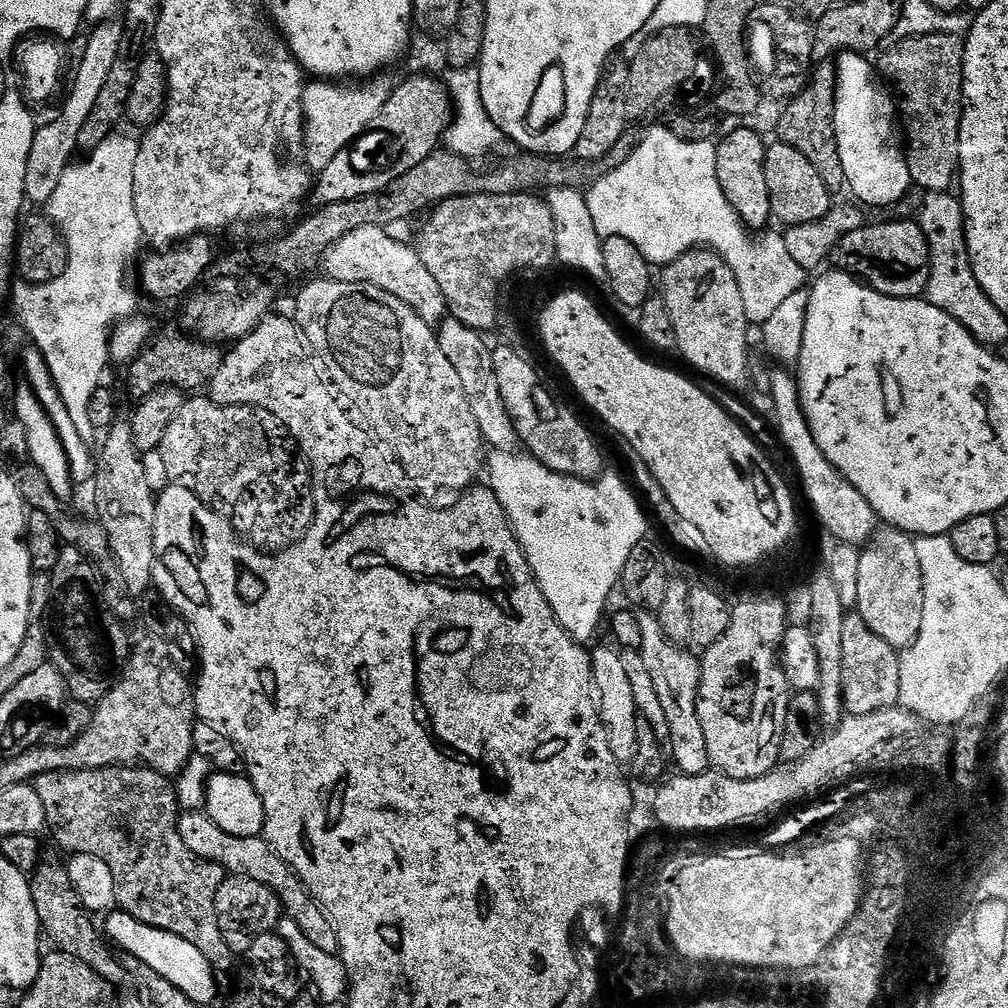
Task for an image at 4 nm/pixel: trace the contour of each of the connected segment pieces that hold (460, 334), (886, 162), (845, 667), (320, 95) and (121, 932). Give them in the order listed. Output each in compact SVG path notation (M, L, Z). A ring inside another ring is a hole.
M451 318L440 321L438 335L442 354L446 354L446 358L450 358L450 366L458 370L466 402L470 402L470 414L474 414L474 422L478 422L478 430L484 435L485 445L492 450L517 451L521 447L520 435L514 430L514 422L502 402L502 390L498 390L498 374L492 357L493 349L488 348L484 341L487 339L470 326Z
M842 52L835 61L834 130L847 191L852 191L855 199L869 209L888 208L913 187L912 175L898 123L898 105L891 91L878 79L873 61L871 64L868 60L871 59L867 55L858 52Z
M858 614L845 615L842 622L842 690L847 715L874 714L899 705L901 653L890 642L882 642Z
M376 78L365 88L351 88L348 82L308 82L304 85L304 155L313 173L319 174L359 136L375 125L382 106L392 95L393 81Z
M119 910L109 911L106 919L108 921L102 924L103 931L120 952L138 958L138 962L146 962L150 970L162 974L166 982L171 982L178 990L182 990L182 994L186 994L190 1002L198 1002L201 1006L215 1002L216 995L220 992L220 984L216 981L218 973L206 954L202 954L202 950L194 946L194 942L186 942L186 938L178 938L178 934L170 934L161 928L146 926L146 922L138 922L138 918Z

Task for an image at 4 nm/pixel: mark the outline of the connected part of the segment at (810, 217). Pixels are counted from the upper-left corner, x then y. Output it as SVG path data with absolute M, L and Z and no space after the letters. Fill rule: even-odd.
M783 142L769 143L766 154L766 187L770 189L770 206L773 217L784 226L818 222L834 207L834 193L822 182L806 154L798 154L794 146Z

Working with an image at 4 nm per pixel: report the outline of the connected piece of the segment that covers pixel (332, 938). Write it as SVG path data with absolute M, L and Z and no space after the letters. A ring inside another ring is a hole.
M204 810L185 811L180 817L180 833L182 842L186 842L186 850L190 850L190 854L194 854L199 860L214 862L222 866L225 873L242 878L254 878L254 882L262 882L262 886L270 886L270 890L278 894L286 916L302 928L302 933L306 934L315 946L328 955L340 955L338 934L334 930L332 921L328 919L323 908L317 904L316 899L308 893L299 876L272 849L263 835L238 838L234 834L226 834L226 830L222 830L222 826L218 826L218 822L214 822L214 818L210 818Z

